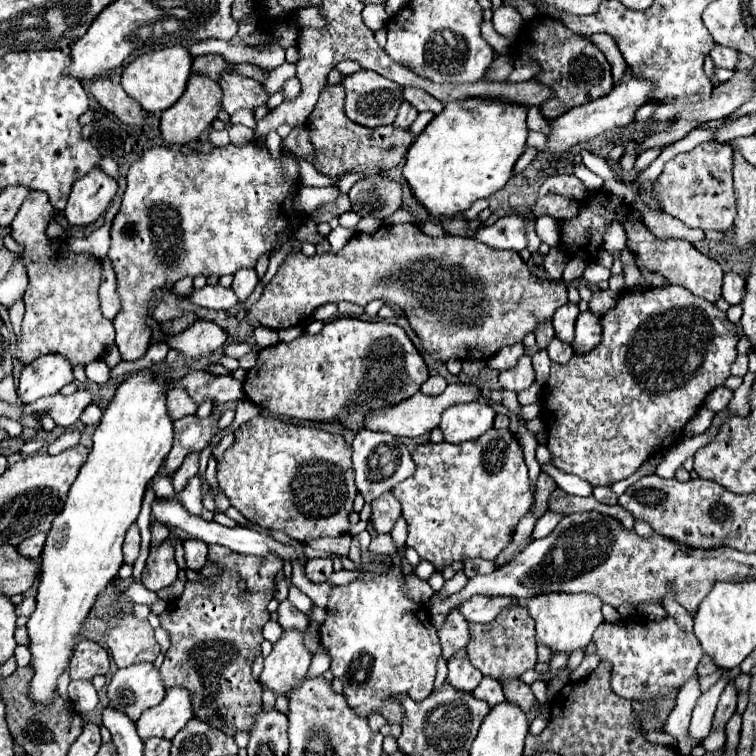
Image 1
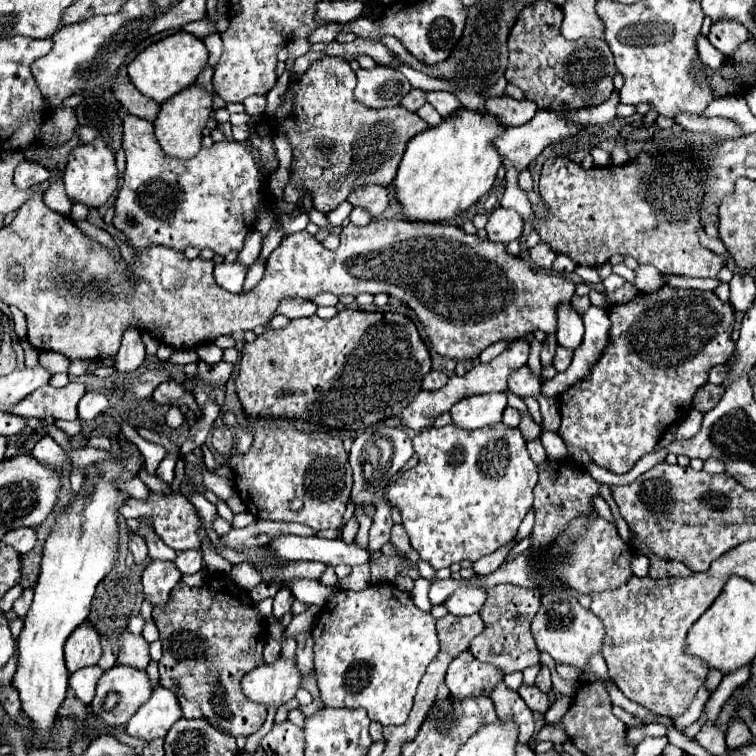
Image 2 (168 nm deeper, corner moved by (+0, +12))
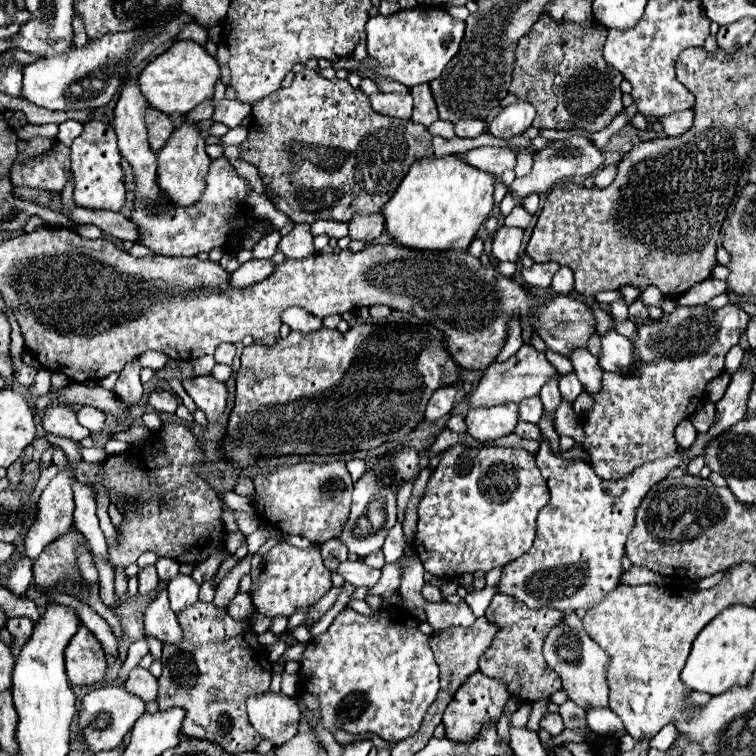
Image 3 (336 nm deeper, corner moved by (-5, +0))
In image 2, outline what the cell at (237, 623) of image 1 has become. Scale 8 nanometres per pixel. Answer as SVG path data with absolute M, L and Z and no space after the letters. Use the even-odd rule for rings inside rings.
M212 576L200 588L190 588L186 584L178 584L178 586L184 588L174 588L170 600L162 606L156 606L152 612L162 642L162 658L158 662L160 686L172 688L180 696L184 718L206 718L212 726L232 736L238 734L250 736L256 730L260 730L260 726L266 720L266 704L248 700L240 686L244 674L264 664L262 648L266 644L266 624L264 624L264 616L258 610L258 602L252 600L248 592L236 588L224 576Z

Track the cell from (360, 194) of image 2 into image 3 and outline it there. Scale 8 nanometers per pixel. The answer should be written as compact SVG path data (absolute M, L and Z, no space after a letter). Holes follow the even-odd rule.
M353 216L353 220L349 222L349 238L351 240L361 240L365 244L371 244L375 238L381 236L381 232L385 230L383 224L383 216Z

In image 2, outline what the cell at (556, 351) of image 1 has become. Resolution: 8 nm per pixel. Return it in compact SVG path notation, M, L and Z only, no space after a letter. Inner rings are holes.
M558 346L556 348L556 356L554 356L554 368L558 372L562 372L562 370L566 370L570 366L570 362L572 362L572 350Z

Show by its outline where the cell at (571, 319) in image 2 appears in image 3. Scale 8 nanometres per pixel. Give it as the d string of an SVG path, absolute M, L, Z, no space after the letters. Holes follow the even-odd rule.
M577 348L577 352L573 352L573 356L571 356L571 362L573 362L575 374L577 374L579 382L583 384L585 392L591 394L591 396L599 394L601 392L601 376L603 376L603 370L599 368L597 358L589 350Z

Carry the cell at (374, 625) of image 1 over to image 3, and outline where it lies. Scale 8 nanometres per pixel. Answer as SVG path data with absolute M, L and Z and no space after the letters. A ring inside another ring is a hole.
M351 608L337 614L327 632L315 636L301 656L301 690L319 700L319 718L315 720L313 712L301 712L301 722L307 722L311 728L319 722L331 734L335 730L349 734L373 732L391 744L413 736L439 692L439 668L429 648L429 636L419 632L417 626L419 622L403 608L387 608L371 618Z

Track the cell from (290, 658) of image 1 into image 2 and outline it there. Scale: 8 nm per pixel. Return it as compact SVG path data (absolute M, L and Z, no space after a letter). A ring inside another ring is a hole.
M278 656L272 664L262 664L248 672L242 680L242 688L250 700L266 706L282 706L294 698L296 690L300 688L300 680L302 674L296 666L296 660Z

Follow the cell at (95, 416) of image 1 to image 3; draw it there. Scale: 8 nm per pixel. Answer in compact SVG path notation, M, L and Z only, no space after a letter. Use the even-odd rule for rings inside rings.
M79 406L77 408L77 420L81 426L89 428L91 432L99 432L105 422L105 414L93 406Z

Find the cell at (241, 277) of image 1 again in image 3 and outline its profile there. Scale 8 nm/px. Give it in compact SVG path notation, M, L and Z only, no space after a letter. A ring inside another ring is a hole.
M271 230L265 234L265 238L261 238L255 248L253 248L253 258L271 258L277 252L281 234L277 230Z

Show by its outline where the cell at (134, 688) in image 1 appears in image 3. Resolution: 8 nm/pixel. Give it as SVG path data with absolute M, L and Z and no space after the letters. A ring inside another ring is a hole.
M101 686L91 692L87 692L81 700L79 706L79 732L81 740L87 744L91 752L101 752L101 750L113 750L123 742L123 736L133 728L135 720L145 712L145 702L137 700L137 696L125 692L125 688L117 686ZM101 720L103 728L95 728L93 722Z

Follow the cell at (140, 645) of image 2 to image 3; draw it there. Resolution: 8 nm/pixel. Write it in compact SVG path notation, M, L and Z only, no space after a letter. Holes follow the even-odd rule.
M137 666L129 674L129 680L125 682L125 690L141 698L143 702L153 702L157 698L157 678L153 678L149 670Z

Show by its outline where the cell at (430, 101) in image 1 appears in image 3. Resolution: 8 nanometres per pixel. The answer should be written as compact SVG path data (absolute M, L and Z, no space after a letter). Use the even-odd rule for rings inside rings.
M461 120L461 124L455 124L455 134L461 138L475 138L483 134L487 128L485 120Z

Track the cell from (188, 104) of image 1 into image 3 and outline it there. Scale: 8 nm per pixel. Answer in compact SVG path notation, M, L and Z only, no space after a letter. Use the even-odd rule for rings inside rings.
M181 122L177 126L177 132L173 132L173 136L169 138L169 144L165 144L165 148L161 148L161 152L157 154L157 162L157 184L163 194L175 206L193 206L205 190L205 176L211 164L209 156L205 154L205 140L201 138L199 128L191 122Z

